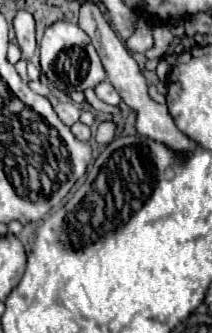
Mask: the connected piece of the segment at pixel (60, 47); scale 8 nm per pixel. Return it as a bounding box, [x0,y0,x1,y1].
[40,22,106,92]

